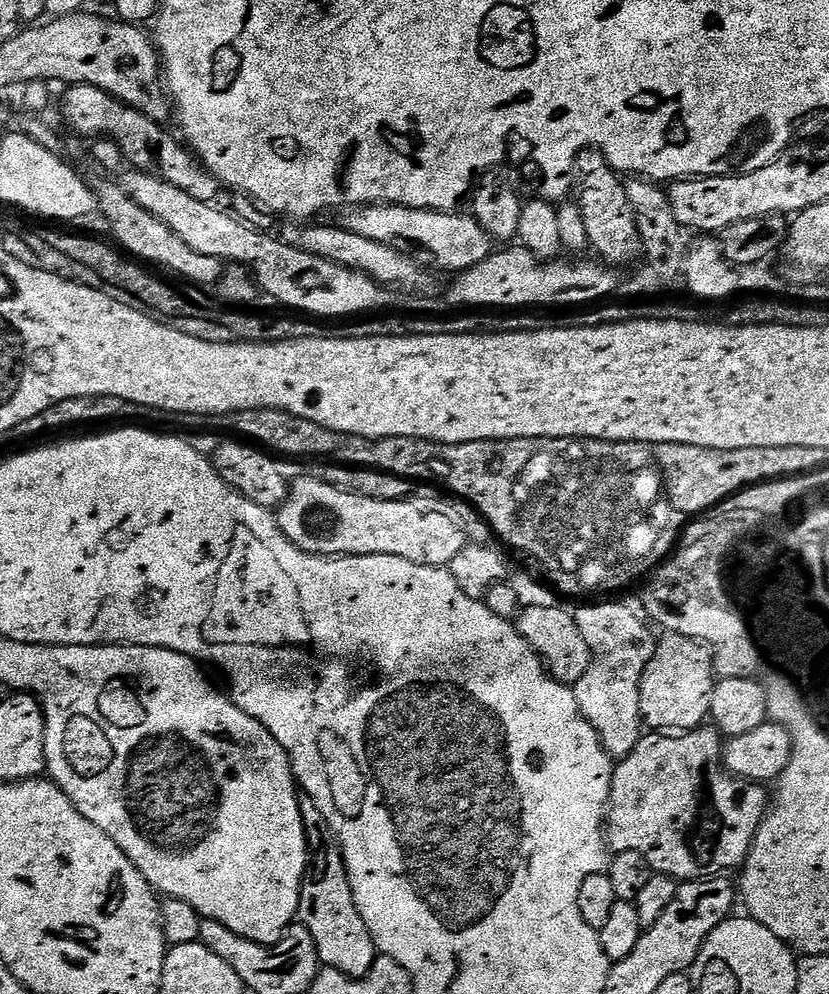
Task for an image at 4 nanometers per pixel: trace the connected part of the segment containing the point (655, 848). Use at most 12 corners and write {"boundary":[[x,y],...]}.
{"boundary":[[721,733],[641,735],[606,839],[677,882],[743,869],[770,807]]}

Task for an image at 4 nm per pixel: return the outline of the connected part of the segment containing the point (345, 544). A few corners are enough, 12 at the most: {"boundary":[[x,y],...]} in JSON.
{"boundary":[[304,474],[275,513],[315,556],[451,565],[448,512]]}

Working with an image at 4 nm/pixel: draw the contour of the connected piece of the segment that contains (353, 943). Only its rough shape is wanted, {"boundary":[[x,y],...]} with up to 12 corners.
{"boundary":[[301,795],[308,865],[299,923],[323,967],[353,978],[378,953],[326,814]]}

